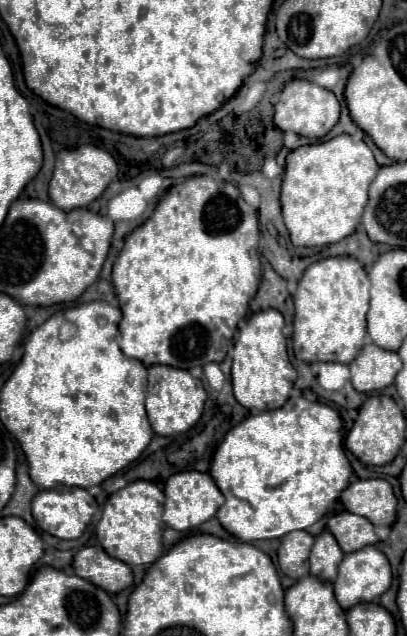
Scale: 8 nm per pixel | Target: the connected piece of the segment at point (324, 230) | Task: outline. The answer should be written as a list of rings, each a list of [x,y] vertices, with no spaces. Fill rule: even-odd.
[[[349,134],[291,150],[285,160],[281,186],[283,220],[291,242],[295,246],[325,246],[355,232],[367,204],[367,188],[377,170],[371,148],[363,140],[353,142]]]

